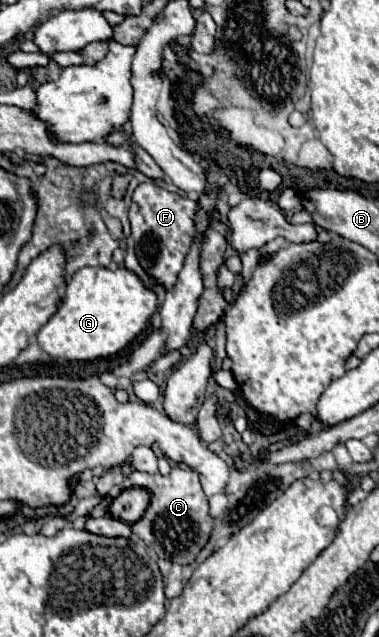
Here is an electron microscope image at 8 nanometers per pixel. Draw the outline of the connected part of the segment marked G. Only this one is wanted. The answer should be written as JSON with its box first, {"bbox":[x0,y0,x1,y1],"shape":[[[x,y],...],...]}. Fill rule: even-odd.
{"bbox":[38,268,156,362],"shape":[[[80,268],[66,282],[66,292],[54,316],[38,330],[38,344],[44,352],[48,352],[54,358],[86,360],[86,362],[106,358],[124,350],[142,330],[146,330],[154,310],[156,310],[156,294],[146,290],[134,272],[126,268],[118,268],[116,272],[108,268]]]}

